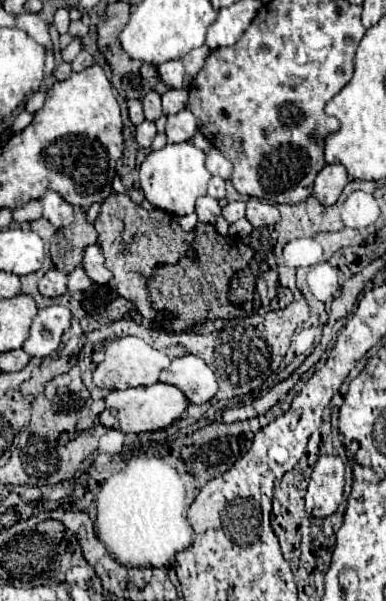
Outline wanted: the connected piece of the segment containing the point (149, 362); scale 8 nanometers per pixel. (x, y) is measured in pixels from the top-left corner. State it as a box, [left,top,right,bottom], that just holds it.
[93,337,171,389]

